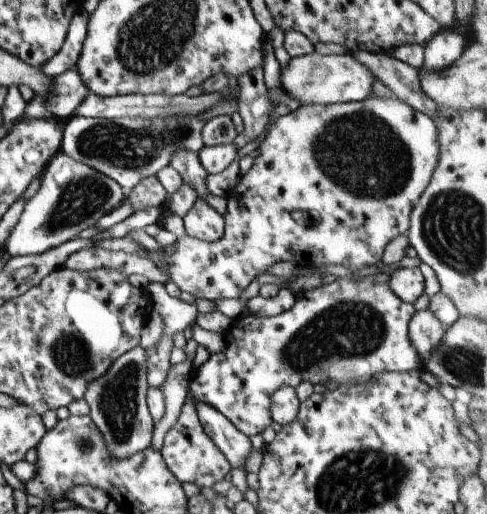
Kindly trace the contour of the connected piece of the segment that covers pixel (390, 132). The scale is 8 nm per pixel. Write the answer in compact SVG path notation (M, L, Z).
M391 95L390 98L365 98L361 101L345 102L340 104L301 104L294 111L279 116L271 125L267 136L258 146L259 155L254 158L251 167L240 176L237 185L231 190L233 195L227 195L224 221L224 232L218 240L205 243L203 240L183 235L170 246L163 246L164 262L167 266L169 280L173 281L180 291L187 291L194 299L239 298L243 289L251 283L257 275L273 271L277 262L295 259L303 265L344 265L351 267L353 272L362 267L373 265L380 261L384 247L396 237L405 235L409 227L409 216L413 206L418 202L421 192L429 183L432 171L438 160L439 144L437 128L434 121L409 107L404 101Z

